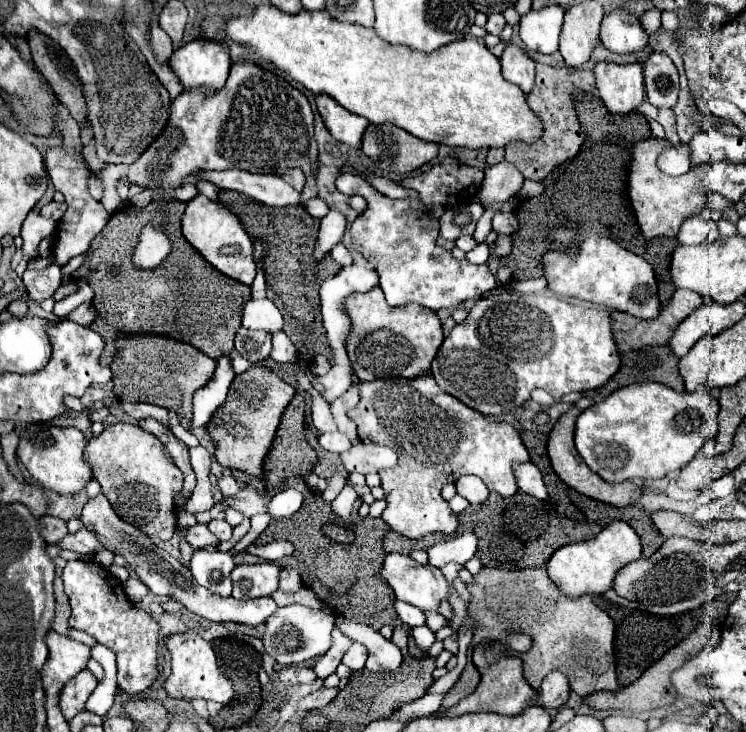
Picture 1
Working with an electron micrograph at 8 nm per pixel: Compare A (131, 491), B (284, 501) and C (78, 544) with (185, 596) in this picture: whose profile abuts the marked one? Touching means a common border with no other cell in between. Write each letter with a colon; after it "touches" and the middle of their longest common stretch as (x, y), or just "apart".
A: touches (124, 519)
B: apart
C: touches (94, 534)

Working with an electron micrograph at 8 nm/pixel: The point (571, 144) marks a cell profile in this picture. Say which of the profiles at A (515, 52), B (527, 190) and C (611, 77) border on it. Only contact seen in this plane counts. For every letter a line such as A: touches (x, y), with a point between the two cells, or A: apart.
A: touches (534, 78)
B: touches (533, 180)
C: touches (595, 82)

